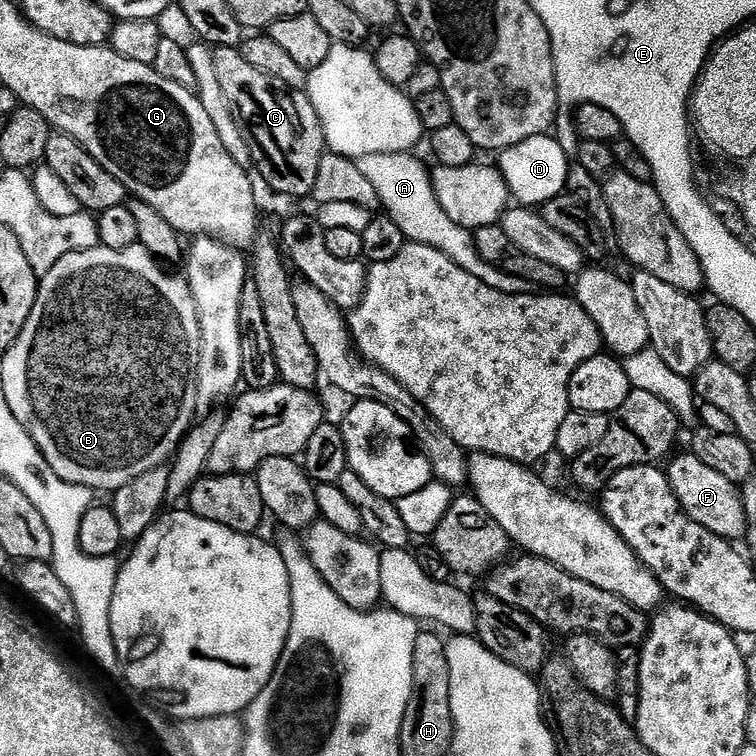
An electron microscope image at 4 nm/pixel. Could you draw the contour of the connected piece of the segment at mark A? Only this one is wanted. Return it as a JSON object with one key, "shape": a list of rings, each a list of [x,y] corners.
{"shape":[[[376,155],[356,161],[358,170],[369,179],[374,190],[378,190],[380,203],[388,210],[391,221],[403,230],[405,237],[411,243],[426,244],[462,266],[467,273],[472,274],[491,289],[514,297],[535,295],[538,290],[533,280],[516,277],[503,272],[498,267],[484,261],[476,247],[475,237],[467,228],[459,225],[448,216],[438,202],[436,188],[432,184],[431,173],[425,166],[412,159],[411,155]]]}

